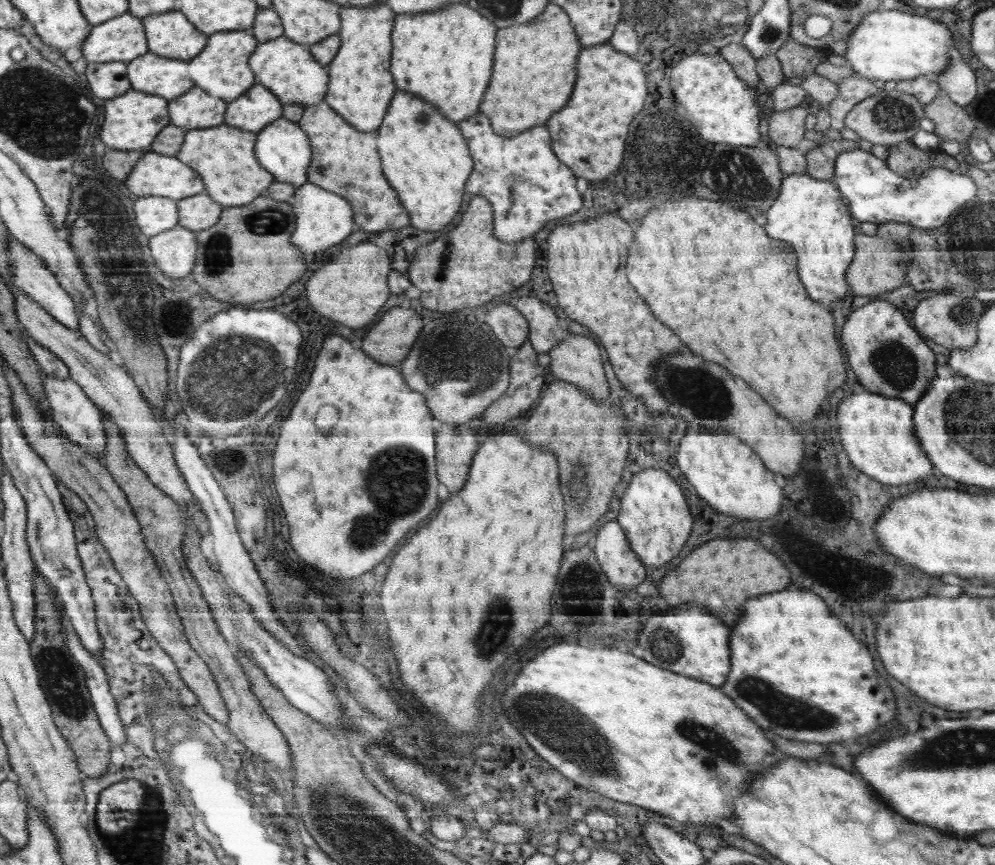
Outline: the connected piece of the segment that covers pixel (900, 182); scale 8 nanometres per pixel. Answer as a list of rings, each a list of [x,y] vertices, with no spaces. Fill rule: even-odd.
[[[860,148],[838,155],[833,176],[840,192],[848,197],[852,216],[858,222],[872,222],[875,225],[894,222],[912,225],[916,230],[938,228],[963,204],[978,197],[975,181],[963,173],[954,173],[946,168],[929,168],[915,178],[903,177],[881,158]]]

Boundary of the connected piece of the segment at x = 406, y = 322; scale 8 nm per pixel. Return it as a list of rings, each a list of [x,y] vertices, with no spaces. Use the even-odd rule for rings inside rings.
[[[392,308],[384,318],[368,332],[362,342],[364,352],[380,364],[400,364],[419,338],[422,318],[414,310]]]

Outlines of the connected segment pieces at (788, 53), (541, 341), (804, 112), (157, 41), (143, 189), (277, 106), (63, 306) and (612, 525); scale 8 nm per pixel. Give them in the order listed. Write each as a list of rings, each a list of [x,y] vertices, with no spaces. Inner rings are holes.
[[[789,38],[775,54],[781,63],[785,81],[802,76],[805,72],[814,71],[826,59],[827,51],[800,44]]]
[[[532,296],[518,298],[514,307],[519,309],[530,326],[529,342],[540,354],[548,353],[557,342],[567,337],[567,331],[559,326],[555,310],[545,302]]]
[[[796,106],[784,112],[768,111],[768,136],[776,146],[801,147],[804,145],[805,120],[810,110]]]
[[[180,8],[143,19],[151,52],[162,57],[192,61],[206,50],[211,35],[202,32]]]
[[[154,151],[140,159],[126,184],[140,198],[165,196],[179,201],[202,194],[207,190],[207,183],[203,176],[196,172],[196,169],[192,168],[190,164],[186,164],[177,156],[160,154]]]
[[[257,81],[254,87],[229,103],[226,123],[259,134],[283,116],[283,105],[271,89]]]
[[[15,236],[9,238],[11,240],[11,247],[8,250],[8,256],[12,261],[12,282],[16,288],[20,288],[22,292],[26,292],[28,296],[37,300],[44,308],[48,309],[59,322],[67,325],[73,330],[81,329],[81,320],[79,317],[79,311],[77,308],[77,302],[72,298],[71,294],[63,288],[63,285],[59,282],[59,278],[56,273],[53,273],[51,266],[44,260],[44,257],[38,253],[34,253],[27,244],[18,240]]]
[[[616,519],[600,527],[592,547],[605,576],[620,591],[632,590],[644,582],[643,561],[630,548],[626,533]]]

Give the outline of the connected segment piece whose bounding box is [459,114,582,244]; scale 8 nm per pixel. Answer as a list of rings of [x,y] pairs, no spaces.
[[[478,114],[464,120],[464,124],[460,122],[459,128],[467,139],[471,156],[475,159],[474,170],[467,180],[467,191],[476,196],[488,196],[488,200],[492,200],[494,206],[491,207],[496,208],[496,237],[501,241],[514,244],[529,236],[534,237],[550,220],[560,220],[580,210],[582,196],[576,190],[576,178],[572,170],[554,156],[550,148],[550,134],[544,126],[530,128],[528,132],[524,131],[518,136],[502,138],[492,132],[488,118],[484,114]]]

